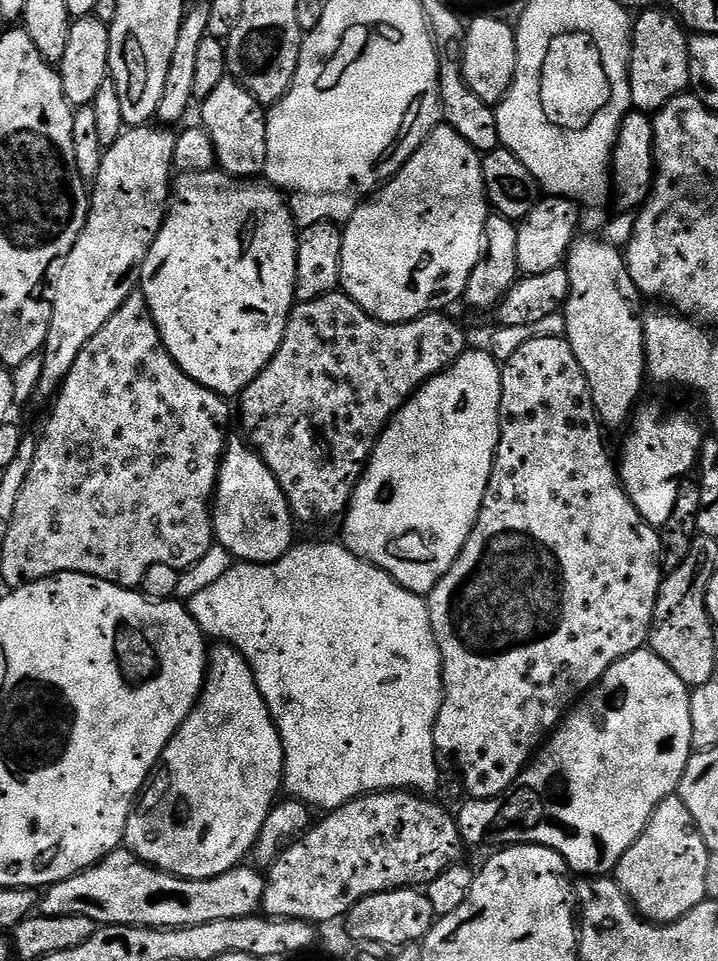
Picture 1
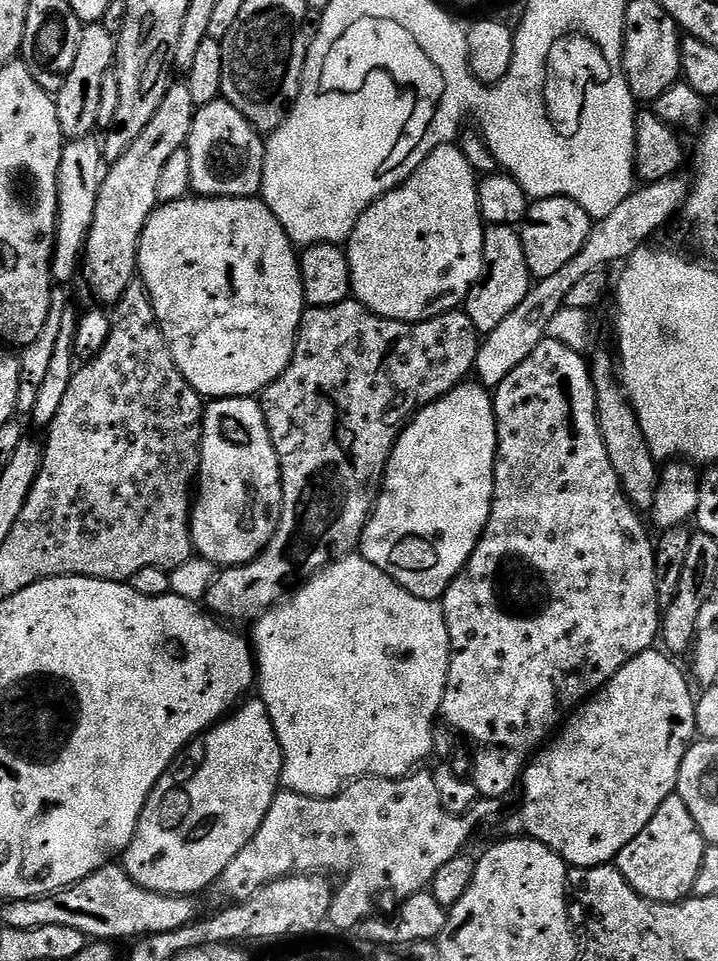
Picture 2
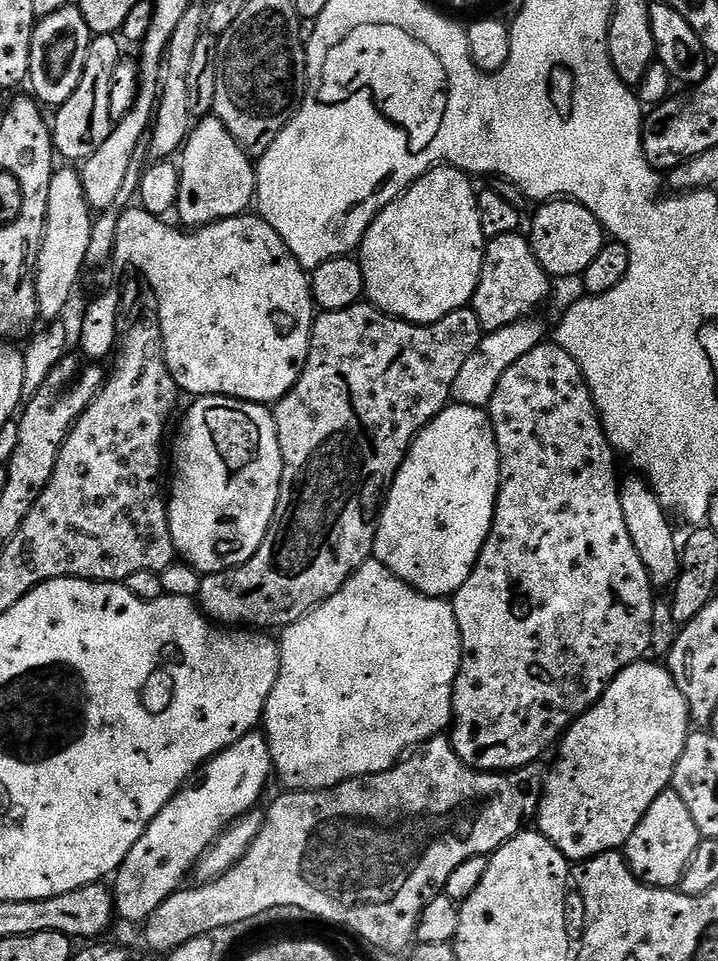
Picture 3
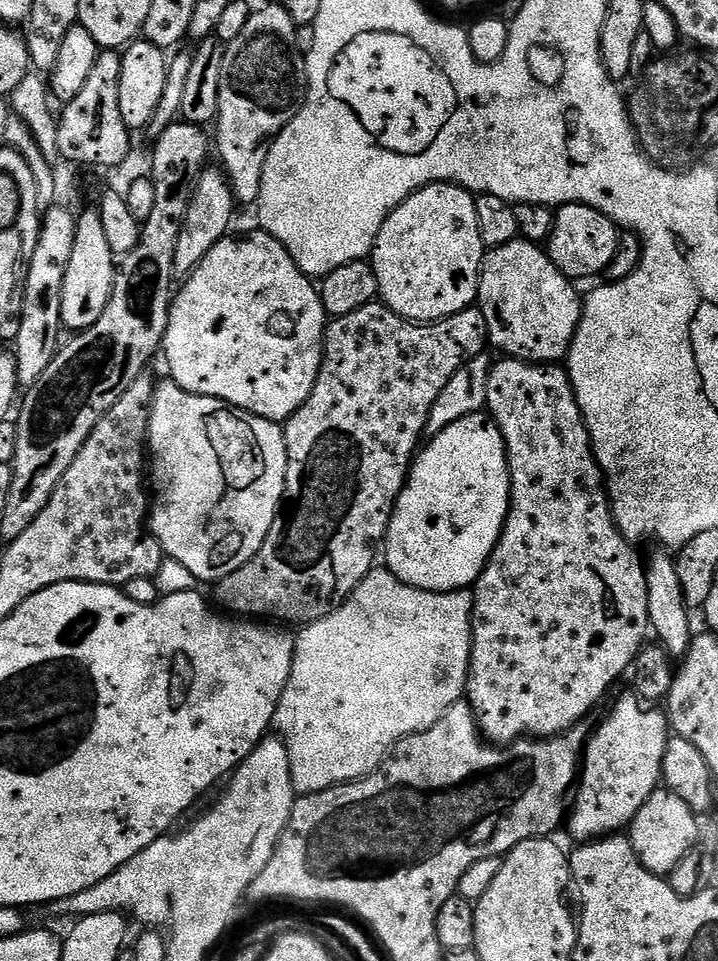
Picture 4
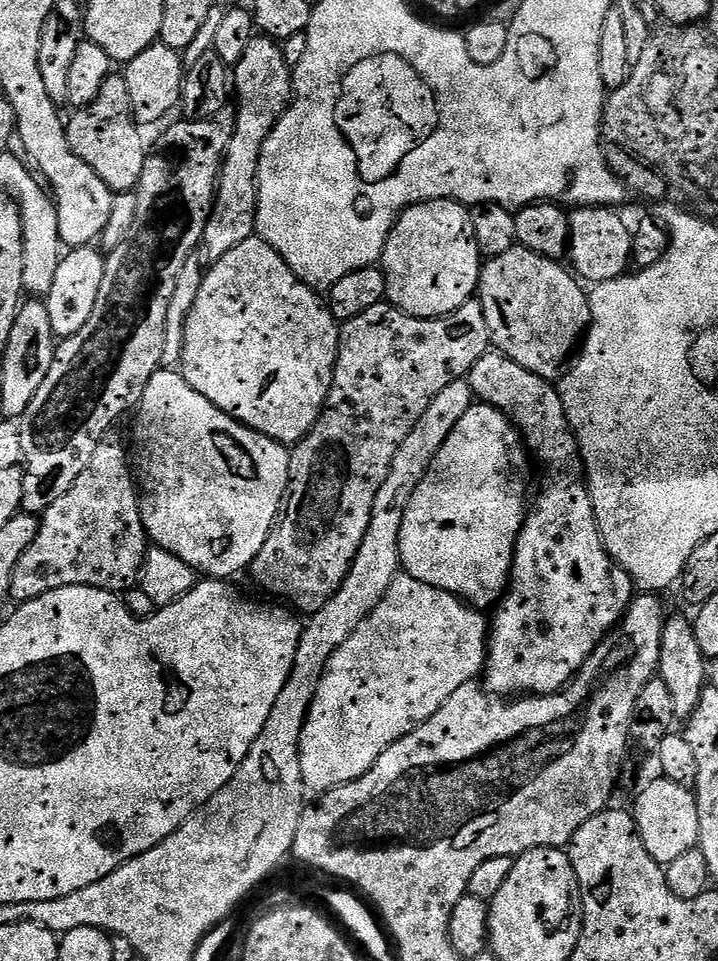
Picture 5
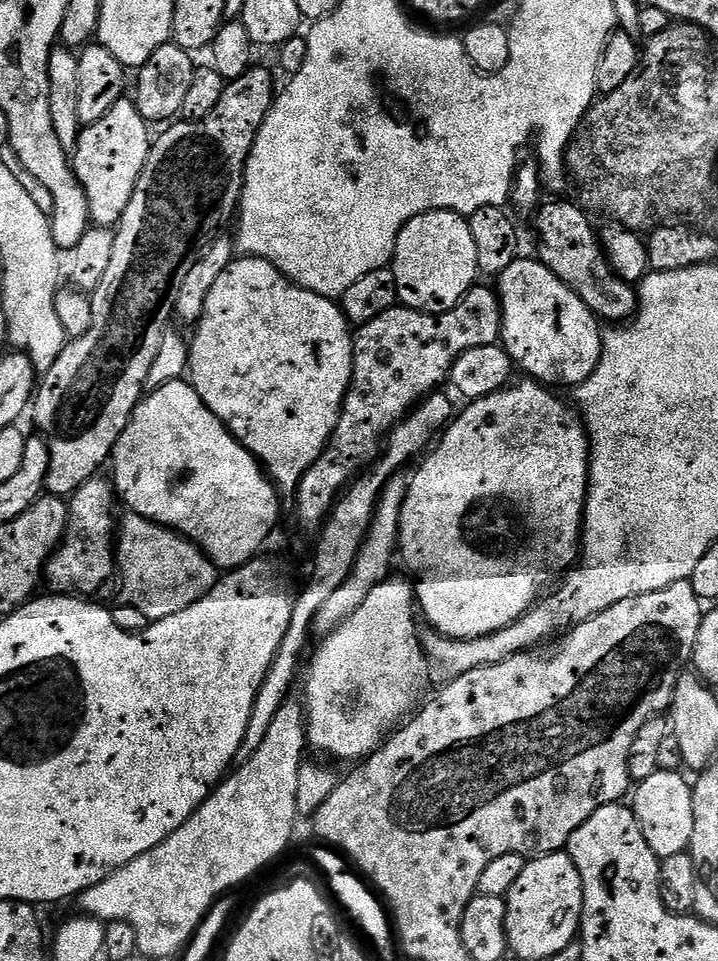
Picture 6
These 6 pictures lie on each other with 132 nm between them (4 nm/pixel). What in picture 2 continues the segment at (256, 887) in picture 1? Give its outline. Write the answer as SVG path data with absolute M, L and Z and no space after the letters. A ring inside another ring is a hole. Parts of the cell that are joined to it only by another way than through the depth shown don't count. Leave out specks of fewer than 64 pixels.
M109 862L94 874L82 878L78 883L62 888L58 892L49 892L46 896L33 896L30 900L9 900L4 907L4 924L14 930L34 930L38 926L70 926L70 930L78 930L86 938L96 942L117 942L127 936L139 938L150 934L166 934L170 930L178 930L182 926L197 919L195 899L187 896L163 896L157 892L138 886L124 873L119 863Z

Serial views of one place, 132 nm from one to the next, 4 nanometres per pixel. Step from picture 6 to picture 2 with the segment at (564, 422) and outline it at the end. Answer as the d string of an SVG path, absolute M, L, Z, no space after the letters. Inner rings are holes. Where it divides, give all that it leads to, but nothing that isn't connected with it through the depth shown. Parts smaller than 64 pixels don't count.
M465 382L432 404L423 405L404 426L384 471L384 483L360 539L359 555L398 582L410 594L439 601L466 566L492 509L496 469L494 396L479 382Z

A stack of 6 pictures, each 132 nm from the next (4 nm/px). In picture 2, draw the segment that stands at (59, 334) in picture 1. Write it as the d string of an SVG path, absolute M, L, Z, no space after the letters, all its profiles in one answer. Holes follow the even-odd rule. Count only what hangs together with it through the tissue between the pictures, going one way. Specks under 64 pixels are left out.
M173 83L154 118L146 122L146 130L142 130L130 148L105 171L98 202L94 206L94 222L90 226L88 241L84 243L82 257L82 280L84 276L89 290L101 300L101 305L115 306L130 282L137 279L136 259L142 230L152 211L158 207L158 178L170 154L187 145L196 109L187 83Z

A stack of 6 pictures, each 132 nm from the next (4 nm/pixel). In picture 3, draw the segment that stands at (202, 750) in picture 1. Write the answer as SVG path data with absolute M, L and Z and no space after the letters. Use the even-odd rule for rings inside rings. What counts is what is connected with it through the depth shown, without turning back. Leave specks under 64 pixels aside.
M260 730L238 738L234 746L222 750L215 758L209 760L202 769L202 775L195 781L197 784L185 786L173 796L172 801L156 815L154 822L146 826L142 838L134 842L134 850L130 850L122 866L115 872L110 884L115 915L119 919L121 916L122 919L129 920L136 926L143 925L144 921L150 918L150 914L154 914L154 910L158 910L158 906L166 902L166 898L180 891L182 885L187 881L184 879L187 878L188 871L191 868L193 871L199 865L200 859L216 843L217 838L225 830L231 828L241 816L247 816L257 807L256 803L259 802L260 795L263 794L264 787L268 784L268 779L273 779L273 776L274 769L268 738Z

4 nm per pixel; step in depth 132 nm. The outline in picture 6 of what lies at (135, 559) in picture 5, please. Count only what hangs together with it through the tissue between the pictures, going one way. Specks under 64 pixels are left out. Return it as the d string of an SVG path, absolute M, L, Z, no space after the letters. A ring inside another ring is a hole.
M93 478L68 500L68 529L63 541L44 565L43 579L56 594L92 594L118 572L116 537L118 535L118 492L111 479Z

